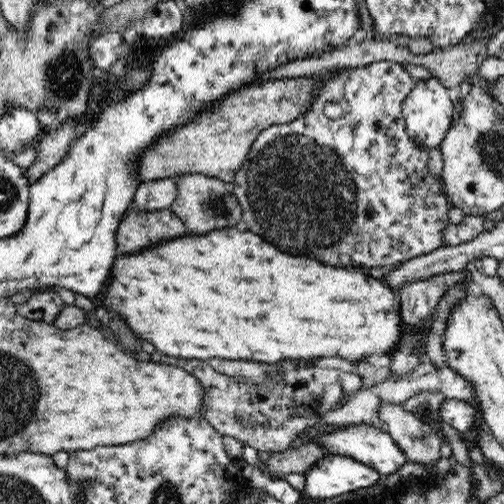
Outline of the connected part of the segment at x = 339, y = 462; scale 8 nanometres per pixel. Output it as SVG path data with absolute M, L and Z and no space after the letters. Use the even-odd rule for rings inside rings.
M332 454L318 459L318 462L315 462L303 475L306 478L306 486L304 486L303 492L318 501L332 498L339 494L370 488L370 486L378 484L378 480L382 480L382 474L370 468L370 466L362 464L362 462L358 462L352 457Z

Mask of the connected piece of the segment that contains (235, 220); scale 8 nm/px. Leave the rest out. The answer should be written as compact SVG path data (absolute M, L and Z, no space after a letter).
M184 174L175 178L176 198L171 212L184 223L186 233L208 234L212 230L222 230L226 226L236 226L242 220L242 208L233 193L228 193L224 181L203 174Z

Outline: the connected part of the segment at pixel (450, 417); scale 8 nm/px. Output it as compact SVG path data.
M446 399L437 410L437 418L451 424L462 434L479 424L481 415L471 401Z

